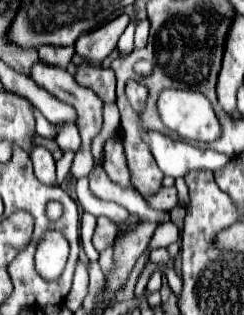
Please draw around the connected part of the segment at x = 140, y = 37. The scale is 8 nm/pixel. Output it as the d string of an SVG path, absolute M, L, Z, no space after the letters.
M145 19L145 21L139 21L139 25L137 25L137 31L135 31L135 49L145 47L147 35L149 35L149 21Z

